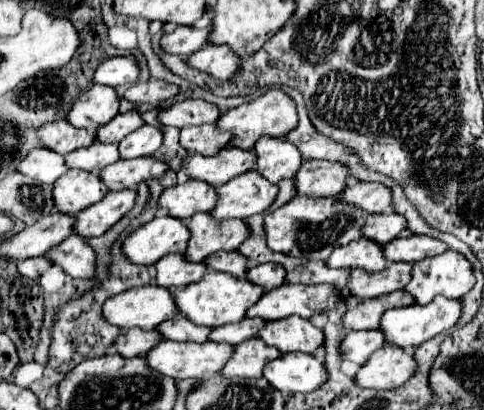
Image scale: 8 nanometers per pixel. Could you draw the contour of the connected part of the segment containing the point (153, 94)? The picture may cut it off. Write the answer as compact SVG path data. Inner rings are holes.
M146 81L132 85L124 91L124 99L132 103L158 103L166 99L174 99L178 95L178 87L166 81Z

